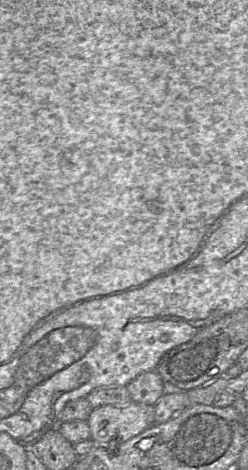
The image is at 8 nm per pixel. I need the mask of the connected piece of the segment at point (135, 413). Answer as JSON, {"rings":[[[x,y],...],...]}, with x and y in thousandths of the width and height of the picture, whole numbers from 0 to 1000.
{"rings":[[[536,853],[500,866],[419,862],[379,868],[347,896],[363,913],[363,934],[379,945],[435,943],[448,936],[492,940],[621,902],[621,864]]]}

